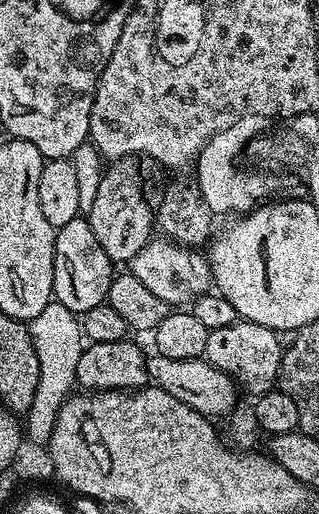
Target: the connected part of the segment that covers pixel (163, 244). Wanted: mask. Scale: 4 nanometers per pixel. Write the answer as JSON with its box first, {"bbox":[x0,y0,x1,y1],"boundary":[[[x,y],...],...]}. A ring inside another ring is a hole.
{"bbox":[129,237,212,309],"boundary":[[[152,237],[133,257],[129,264],[129,274],[137,277],[161,301],[165,301],[172,308],[179,309],[190,305],[202,295],[212,290],[211,264],[206,254],[198,255],[198,250],[190,246],[180,246],[166,237]]]}

